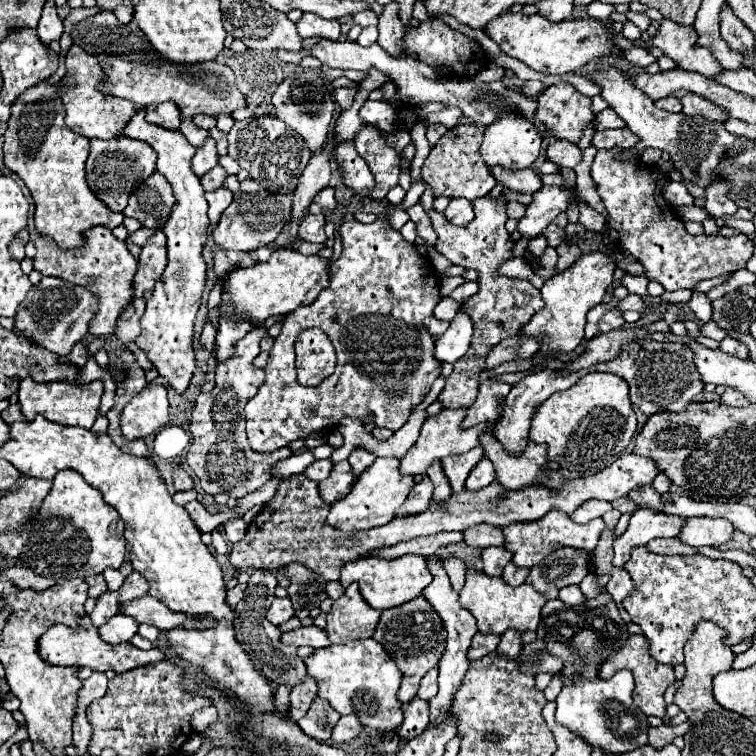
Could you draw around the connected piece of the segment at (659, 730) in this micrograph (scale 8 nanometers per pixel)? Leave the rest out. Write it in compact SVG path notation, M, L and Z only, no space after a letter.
M690 721L682 725L662 725L662 727L652 727L648 731L648 745L654 749L662 749L664 745L670 745L674 737L684 735L690 729Z

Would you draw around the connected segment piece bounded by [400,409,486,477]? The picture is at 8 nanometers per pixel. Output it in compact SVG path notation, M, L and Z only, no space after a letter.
M442 409L438 415L426 419L426 423L422 425L422 431L420 431L420 437L418 441L408 449L408 453L400 459L400 473L404 475L422 475L428 471L428 467L432 465L432 461L438 461L438 459L444 459L448 455L460 455L460 453L466 453L470 451L472 447L478 445L478 437L480 437L480 431L484 431L484 423L478 427L472 427L472 429L460 429L460 423L462 419L466 417L466 411L452 411L452 409Z

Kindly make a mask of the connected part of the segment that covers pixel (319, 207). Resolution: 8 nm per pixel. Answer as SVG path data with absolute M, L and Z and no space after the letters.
M332 187L322 189L322 191L314 197L314 201L312 201L312 205L310 205L310 213L312 213L312 215L328 215L328 213L332 213L334 209L336 209L336 199L334 199L334 189L332 189Z

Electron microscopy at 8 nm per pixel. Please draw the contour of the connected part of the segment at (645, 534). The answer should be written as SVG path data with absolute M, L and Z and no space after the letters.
M636 509L630 517L626 533L614 541L612 565L624 567L624 563L630 557L632 547L644 545L650 539L678 537L678 533L680 533L680 529L684 527L686 521L688 521L686 517L678 517L678 515L656 513L656 511L650 511L650 509Z

